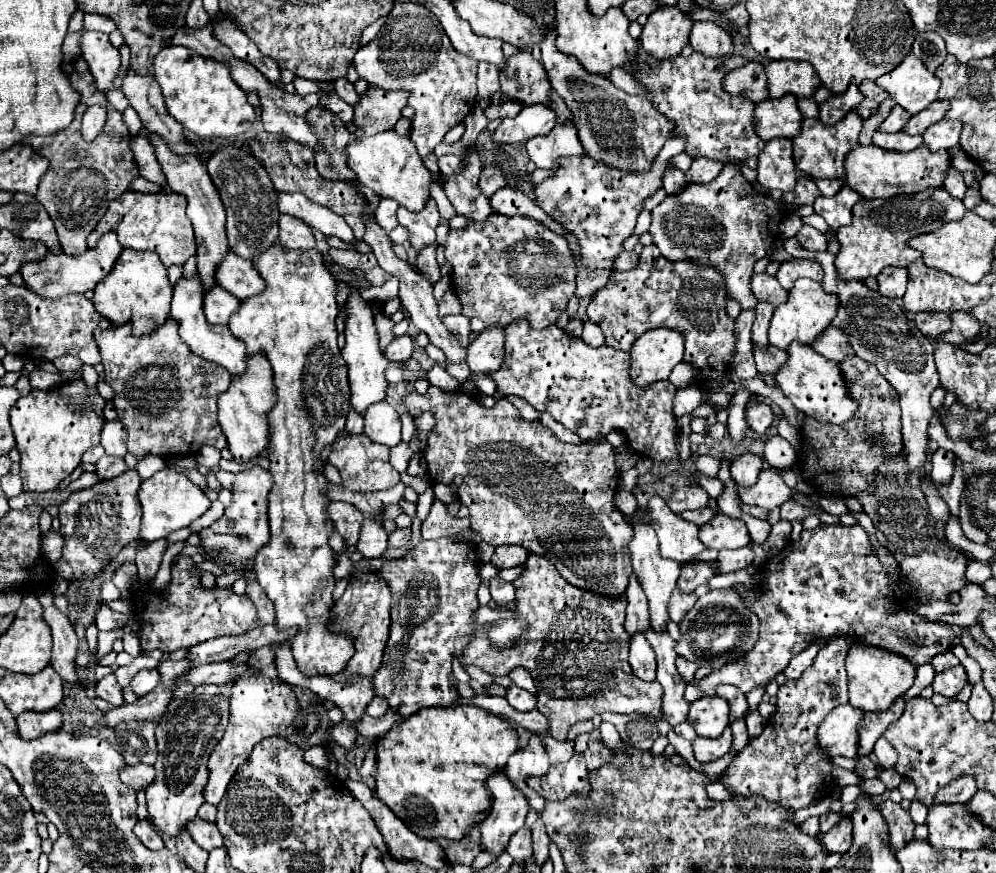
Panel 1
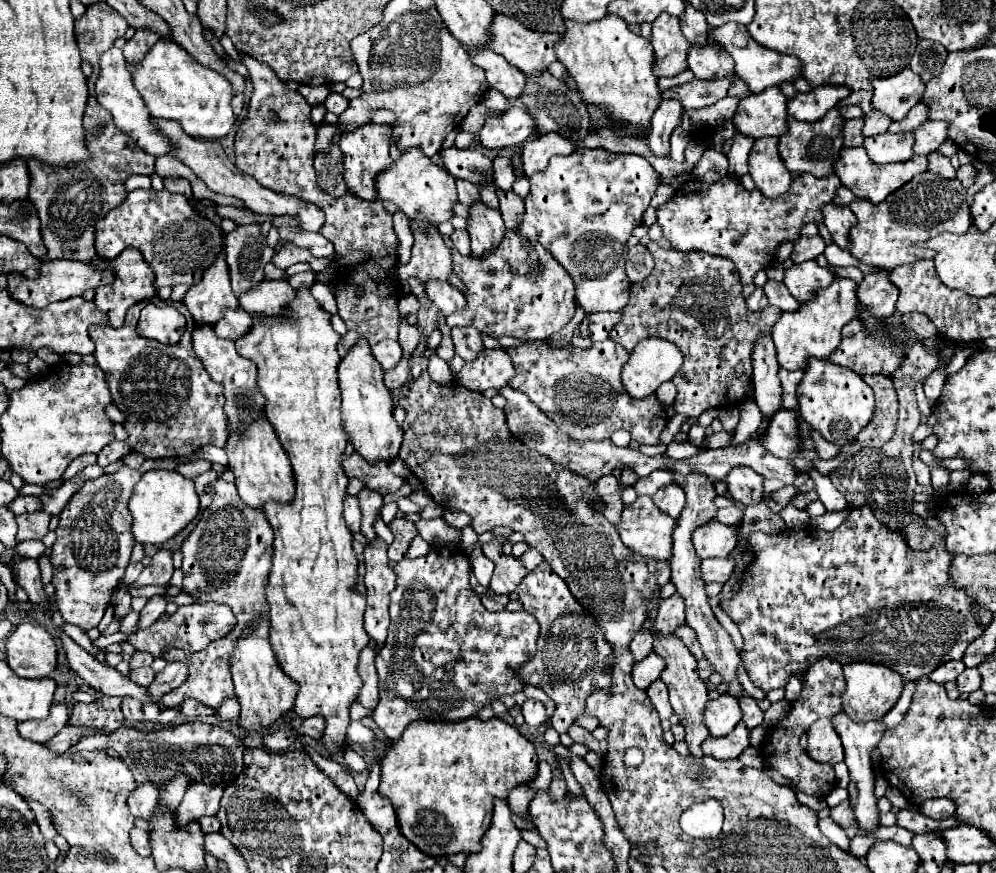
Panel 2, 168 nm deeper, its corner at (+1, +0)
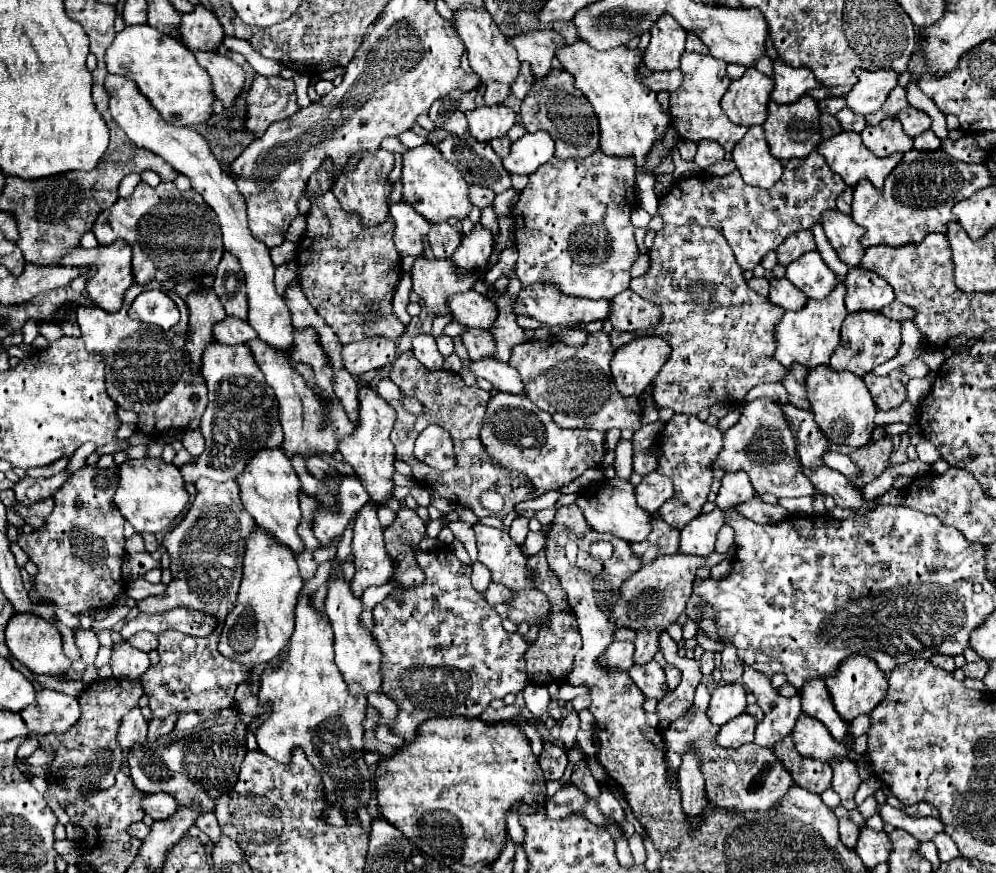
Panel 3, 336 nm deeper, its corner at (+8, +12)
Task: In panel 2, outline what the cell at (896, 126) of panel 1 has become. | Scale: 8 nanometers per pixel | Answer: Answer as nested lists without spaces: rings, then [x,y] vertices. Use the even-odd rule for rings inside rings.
[[[870,111],[864,115],[864,127],[862,127],[862,135],[864,137],[872,137],[872,135],[878,135],[878,133],[886,133],[888,125],[892,123],[892,119],[884,117],[882,113],[878,111]]]

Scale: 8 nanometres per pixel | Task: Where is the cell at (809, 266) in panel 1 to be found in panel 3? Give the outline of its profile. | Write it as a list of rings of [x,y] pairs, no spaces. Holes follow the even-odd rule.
[[[809,251],[787,265],[785,277],[811,299],[823,299],[835,287],[835,275],[821,259],[819,251]]]

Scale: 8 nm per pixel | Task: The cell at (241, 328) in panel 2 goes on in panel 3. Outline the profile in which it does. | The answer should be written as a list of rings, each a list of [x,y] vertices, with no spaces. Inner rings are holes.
[[[227,315],[227,319],[221,319],[213,325],[213,335],[221,343],[247,343],[257,337],[253,327],[245,319],[237,319],[233,315]]]

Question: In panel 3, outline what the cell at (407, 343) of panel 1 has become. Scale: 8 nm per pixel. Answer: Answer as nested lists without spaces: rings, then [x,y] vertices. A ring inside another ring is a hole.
[[[373,337],[343,347],[343,365],[351,375],[361,375],[371,369],[381,369],[393,363],[395,357],[397,357],[395,341],[385,337]]]

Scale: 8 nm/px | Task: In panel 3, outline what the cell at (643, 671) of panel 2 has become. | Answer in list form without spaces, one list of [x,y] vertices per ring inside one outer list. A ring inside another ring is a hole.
[[[655,659],[645,665],[633,665],[629,669],[629,675],[635,681],[635,685],[645,693],[647,699],[651,699],[651,697],[661,699],[667,693],[663,667]]]

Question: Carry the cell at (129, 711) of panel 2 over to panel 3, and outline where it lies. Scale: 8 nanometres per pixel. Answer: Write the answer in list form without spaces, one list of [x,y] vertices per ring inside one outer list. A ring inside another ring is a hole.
[[[133,707],[123,719],[117,733],[117,743],[127,751],[131,745],[143,743],[147,739],[147,721],[141,715],[139,707]]]

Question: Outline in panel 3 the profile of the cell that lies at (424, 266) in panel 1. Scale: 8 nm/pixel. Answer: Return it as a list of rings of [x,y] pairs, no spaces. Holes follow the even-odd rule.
[[[473,289],[455,293],[447,299],[447,309],[455,315],[455,321],[467,327],[489,329],[497,317],[497,311],[485,303],[485,297]]]

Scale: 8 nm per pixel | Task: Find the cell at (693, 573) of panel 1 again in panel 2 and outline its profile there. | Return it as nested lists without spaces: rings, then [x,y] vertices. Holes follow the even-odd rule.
[[[676,593],[660,605],[654,629],[656,629],[658,637],[672,635],[676,631],[676,627],[682,623],[684,623],[684,599]]]

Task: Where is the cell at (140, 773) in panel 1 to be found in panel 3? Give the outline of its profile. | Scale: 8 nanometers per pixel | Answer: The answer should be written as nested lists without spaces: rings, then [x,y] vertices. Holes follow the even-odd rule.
[[[143,793],[141,809],[147,815],[151,815],[155,821],[159,821],[159,819],[167,819],[177,809],[177,801],[165,793]]]

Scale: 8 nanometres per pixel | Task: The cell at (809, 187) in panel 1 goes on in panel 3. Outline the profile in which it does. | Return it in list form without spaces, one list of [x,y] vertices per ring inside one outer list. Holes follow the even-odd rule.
[[[813,153],[805,159],[789,160],[783,169],[783,179],[779,179],[773,189],[747,185],[739,171],[725,177],[703,173],[677,179],[673,187],[659,197],[659,215],[671,225],[697,221],[697,225],[717,229],[727,239],[741,269],[755,269],[765,253],[775,249],[789,233],[811,229],[825,209],[835,209],[835,199],[843,189],[845,181],[829,169],[819,153]]]

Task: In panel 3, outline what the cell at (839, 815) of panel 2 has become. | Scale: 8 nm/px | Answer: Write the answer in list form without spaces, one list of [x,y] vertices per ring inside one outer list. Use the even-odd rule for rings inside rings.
[[[845,757],[845,759],[831,759],[829,763],[833,767],[833,785],[831,785],[833,791],[839,793],[841,805],[845,809],[849,809],[849,811],[855,809],[857,805],[853,801],[853,795],[855,795],[859,783],[861,783],[855,763],[849,757]]]

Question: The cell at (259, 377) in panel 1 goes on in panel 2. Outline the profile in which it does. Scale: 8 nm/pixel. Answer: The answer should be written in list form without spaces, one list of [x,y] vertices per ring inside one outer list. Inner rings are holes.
[[[264,419],[250,425],[242,435],[236,437],[236,433],[226,443],[226,453],[230,459],[230,467],[236,475],[236,487],[242,497],[242,501],[252,509],[264,509],[268,501],[276,503],[290,503],[294,499],[294,475],[288,461],[288,455],[284,453],[280,441],[276,439],[276,433],[272,425]]]

